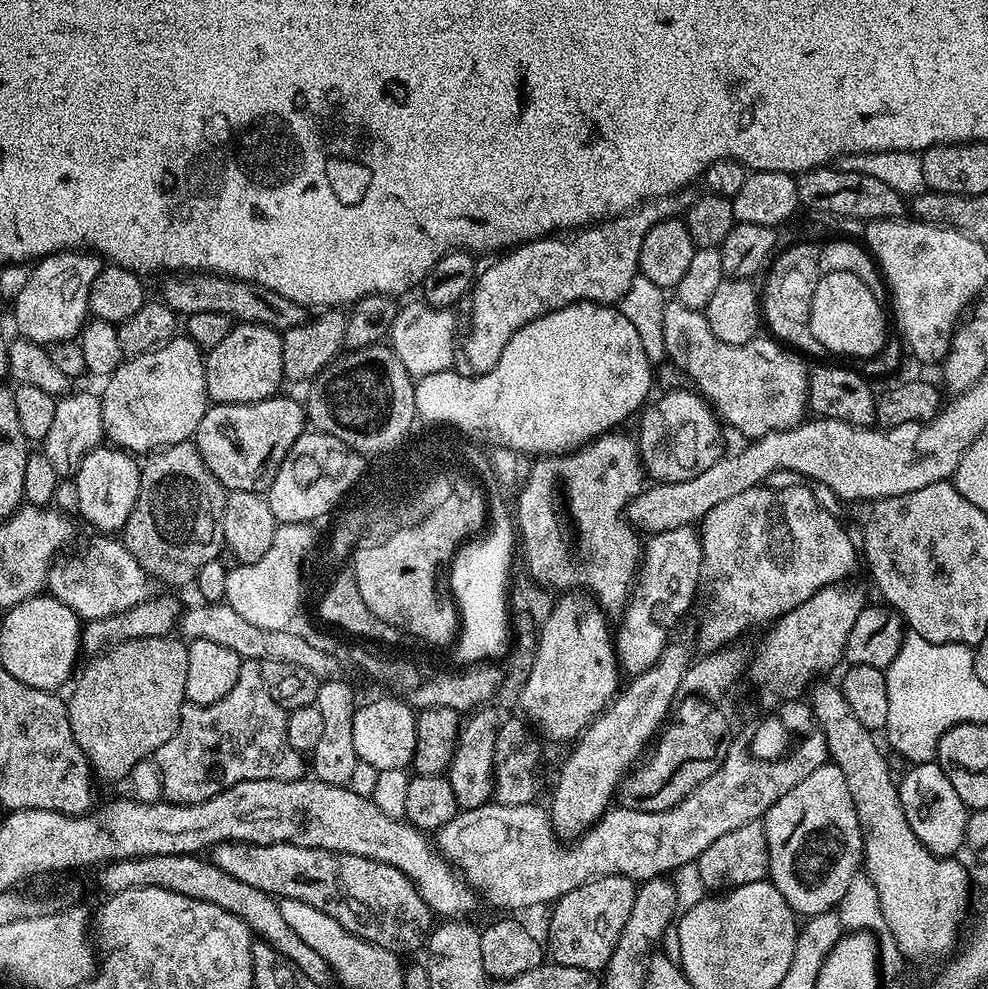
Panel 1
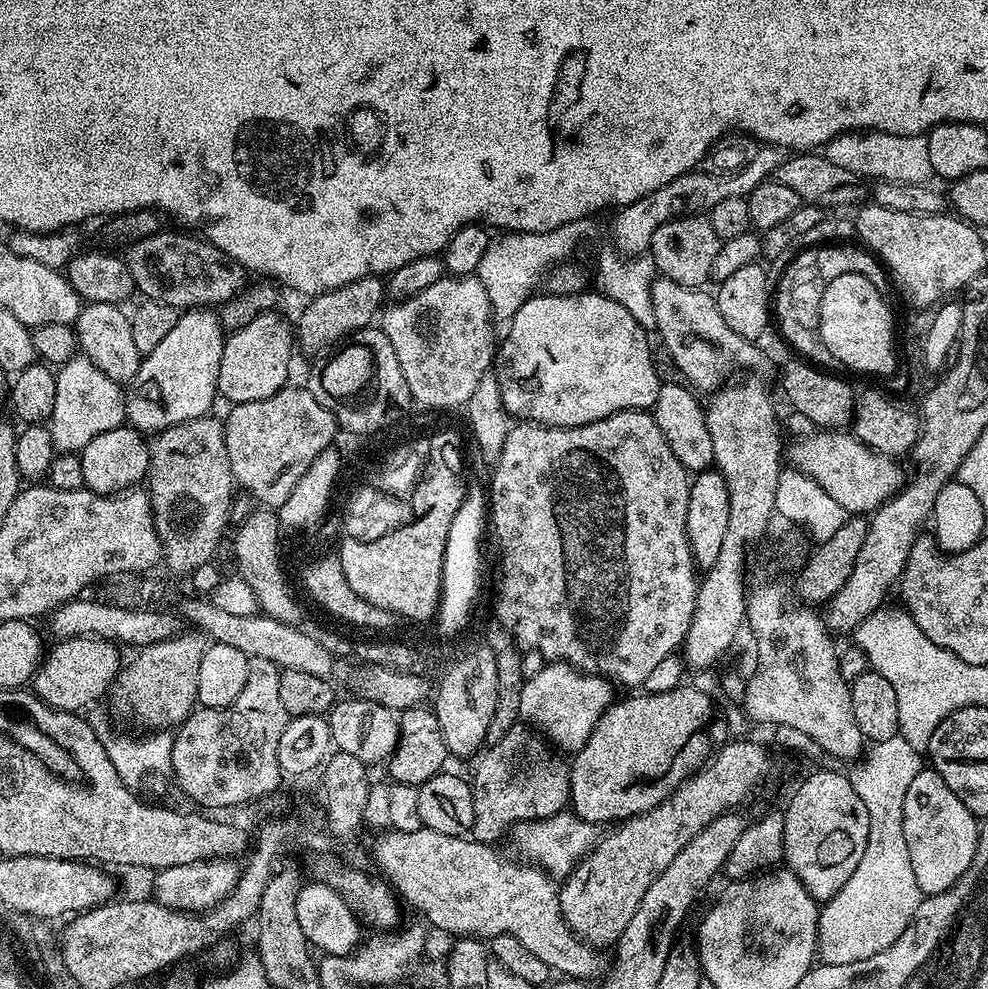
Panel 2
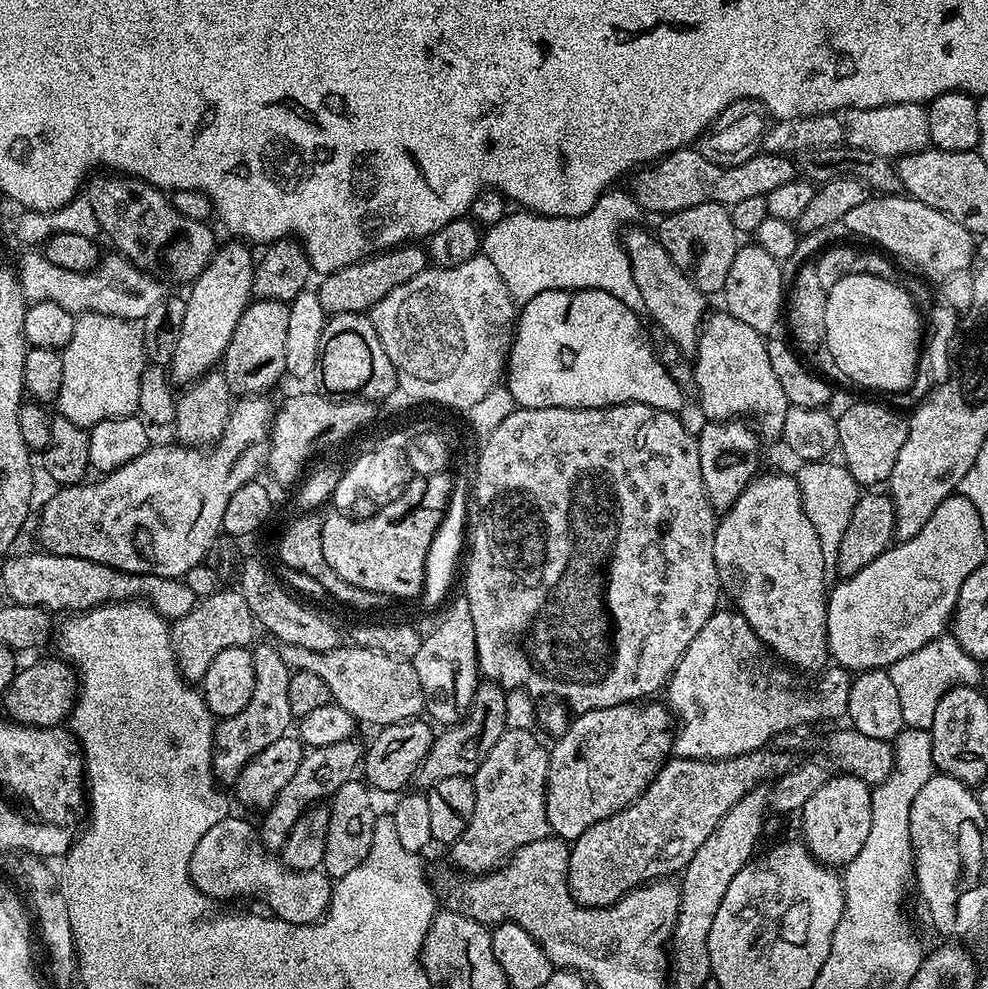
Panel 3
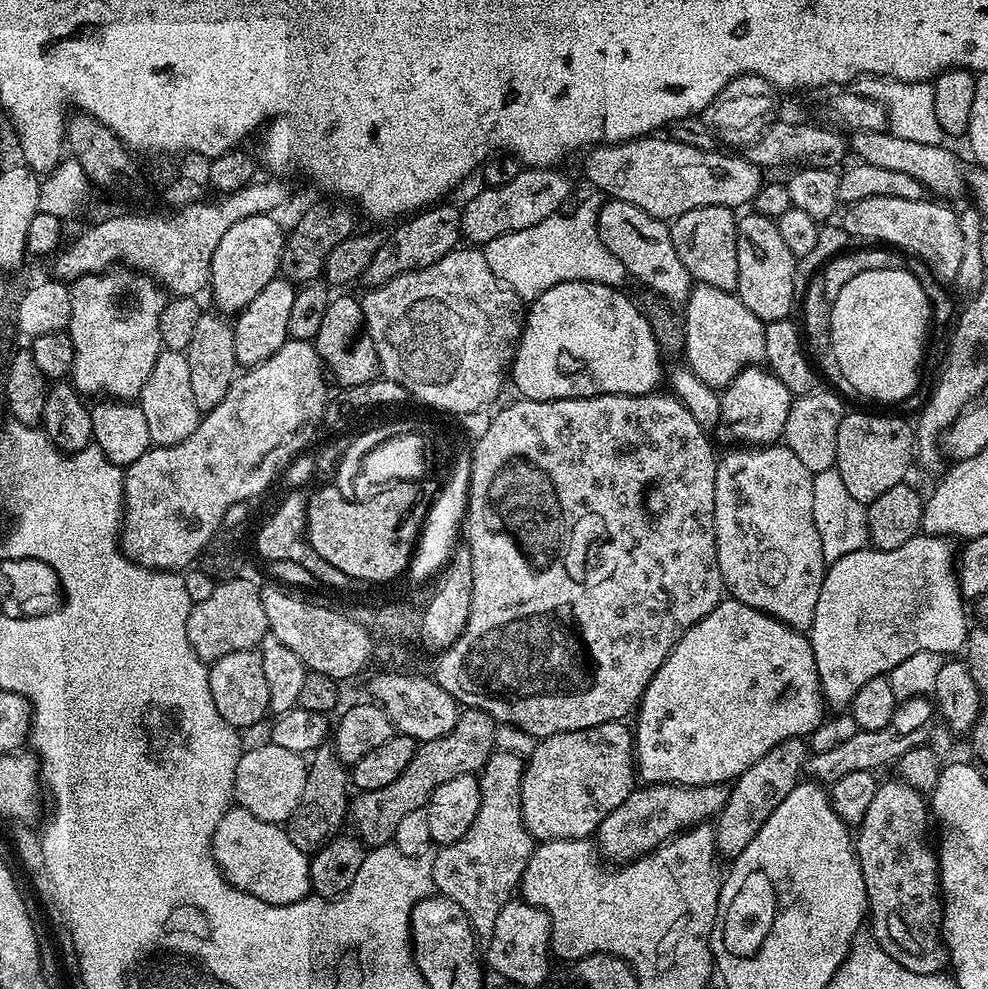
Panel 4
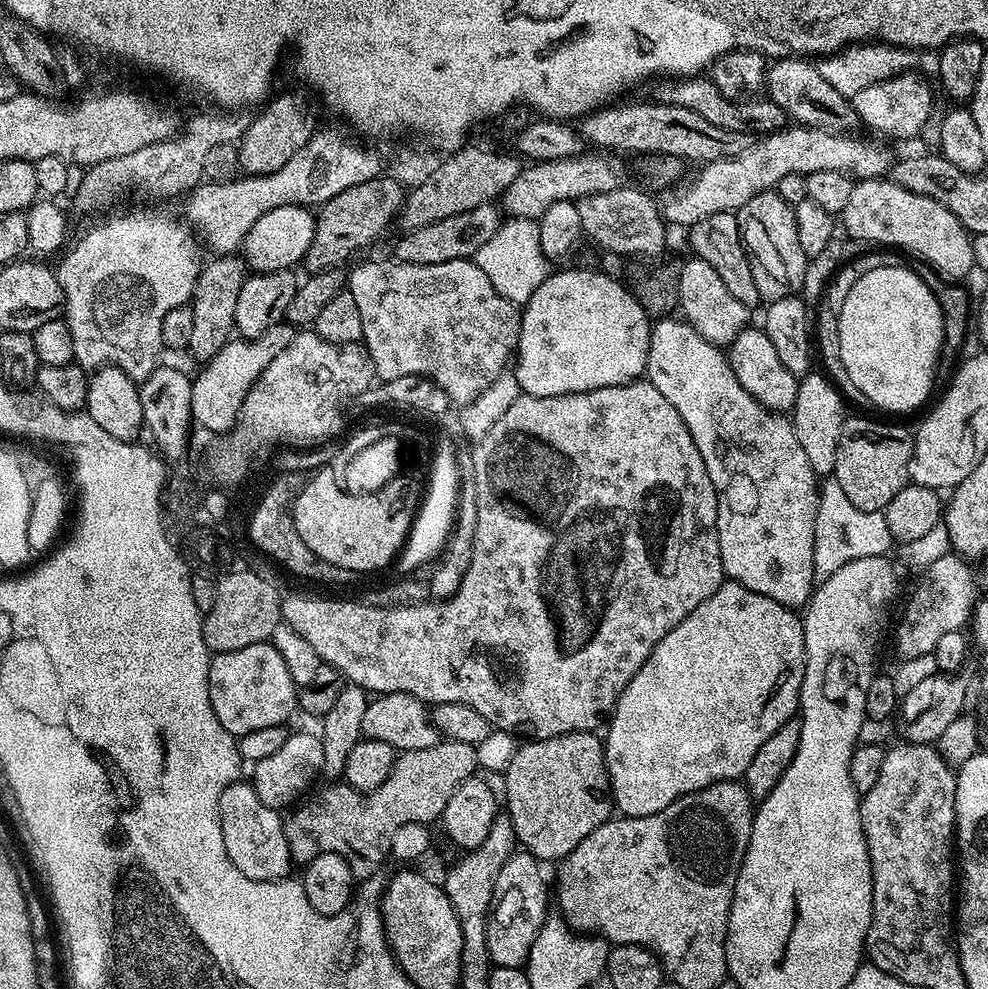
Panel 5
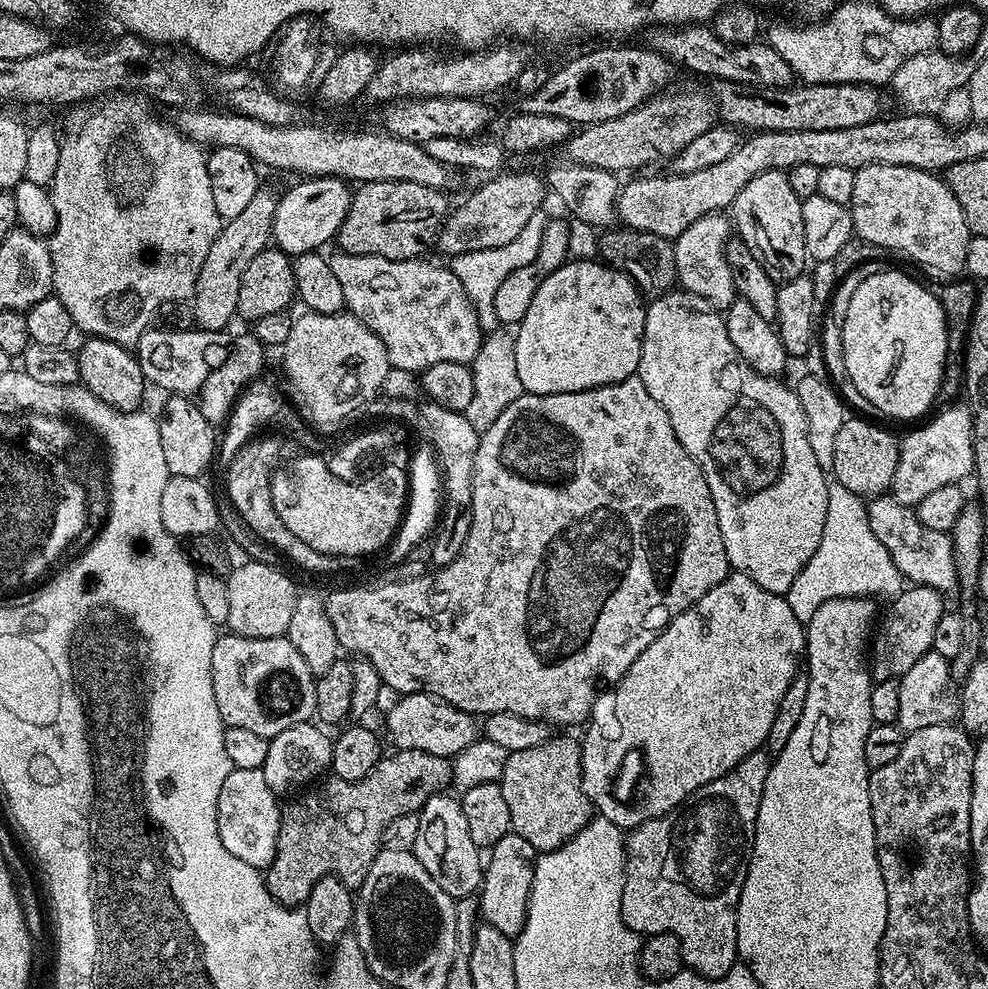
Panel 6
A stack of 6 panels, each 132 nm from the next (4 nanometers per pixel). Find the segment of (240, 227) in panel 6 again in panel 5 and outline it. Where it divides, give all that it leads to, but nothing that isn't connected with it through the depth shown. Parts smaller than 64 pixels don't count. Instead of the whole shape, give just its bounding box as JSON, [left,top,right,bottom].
[187,255,246,362]

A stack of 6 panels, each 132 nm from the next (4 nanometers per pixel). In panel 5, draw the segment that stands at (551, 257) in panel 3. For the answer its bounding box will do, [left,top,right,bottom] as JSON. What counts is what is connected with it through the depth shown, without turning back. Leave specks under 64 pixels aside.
[474,219,550,306]

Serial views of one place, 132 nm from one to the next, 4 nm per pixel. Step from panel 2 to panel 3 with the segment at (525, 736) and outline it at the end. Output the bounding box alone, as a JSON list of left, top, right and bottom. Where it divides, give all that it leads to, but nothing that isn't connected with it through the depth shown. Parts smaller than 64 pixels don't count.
[450,728,549,874]

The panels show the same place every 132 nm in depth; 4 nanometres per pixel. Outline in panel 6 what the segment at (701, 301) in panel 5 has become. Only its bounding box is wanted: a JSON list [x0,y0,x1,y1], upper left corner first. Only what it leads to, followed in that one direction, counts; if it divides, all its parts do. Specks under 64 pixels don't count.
[674,212,738,310]

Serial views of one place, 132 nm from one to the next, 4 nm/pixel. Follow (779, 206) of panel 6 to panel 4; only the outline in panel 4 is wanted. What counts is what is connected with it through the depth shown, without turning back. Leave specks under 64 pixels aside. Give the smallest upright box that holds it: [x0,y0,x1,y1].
[734,210,798,321]

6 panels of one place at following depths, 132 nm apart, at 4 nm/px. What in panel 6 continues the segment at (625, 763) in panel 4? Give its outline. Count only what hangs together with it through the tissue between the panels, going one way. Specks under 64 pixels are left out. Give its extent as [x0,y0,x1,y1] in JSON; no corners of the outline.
[498,734,593,853]

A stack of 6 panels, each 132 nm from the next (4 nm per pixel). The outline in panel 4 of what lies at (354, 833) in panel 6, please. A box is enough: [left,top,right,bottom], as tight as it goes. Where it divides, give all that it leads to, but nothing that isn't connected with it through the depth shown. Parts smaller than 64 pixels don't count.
[350,708,497,849]

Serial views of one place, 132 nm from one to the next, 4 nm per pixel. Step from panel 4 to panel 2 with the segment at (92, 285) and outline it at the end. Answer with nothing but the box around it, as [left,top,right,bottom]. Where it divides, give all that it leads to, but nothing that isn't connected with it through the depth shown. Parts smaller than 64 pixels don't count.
[47,354,125,454]

